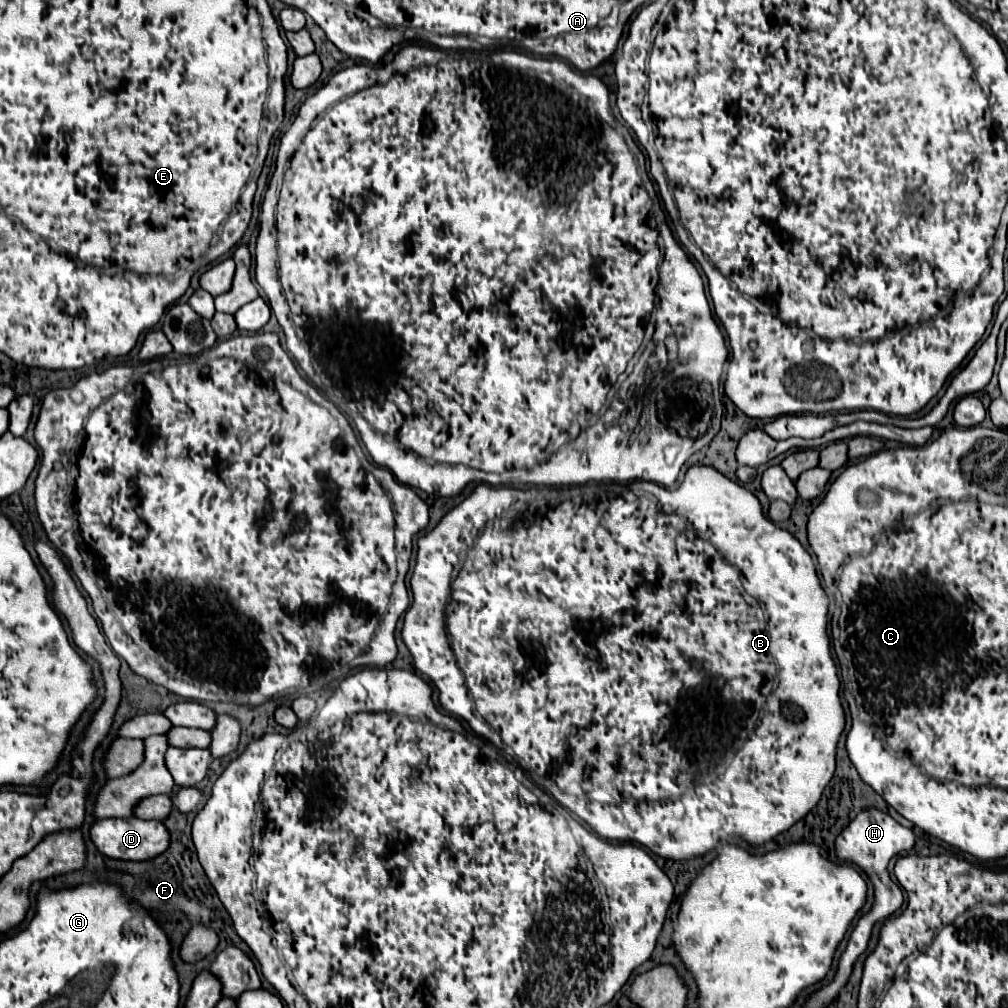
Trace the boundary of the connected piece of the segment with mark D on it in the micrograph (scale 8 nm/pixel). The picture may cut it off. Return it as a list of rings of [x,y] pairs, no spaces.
[[[136,816],[130,818],[106,818],[98,820],[90,828],[90,838],[98,846],[98,850],[110,858],[120,860],[150,860],[162,854],[170,846],[170,832],[158,820],[142,820]]]

